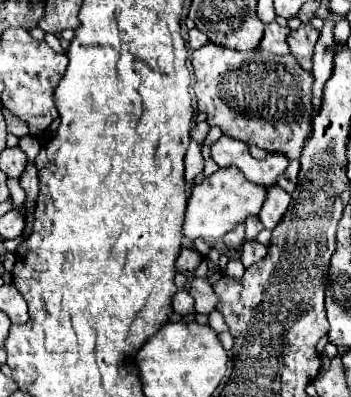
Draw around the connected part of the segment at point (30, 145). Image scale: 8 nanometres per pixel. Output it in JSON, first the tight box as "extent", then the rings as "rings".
{"extent":[18,136,40,162],"rings":[[[22,136],[20,138],[20,142],[18,142],[18,146],[26,152],[26,156],[28,156],[28,162],[34,162],[34,158],[36,158],[36,154],[40,152],[40,142],[38,142],[38,138],[36,136]]]}

